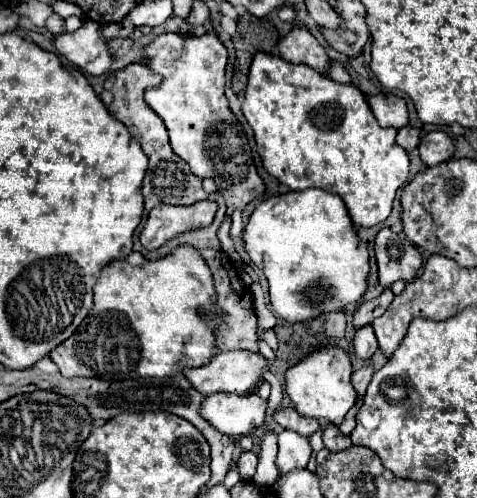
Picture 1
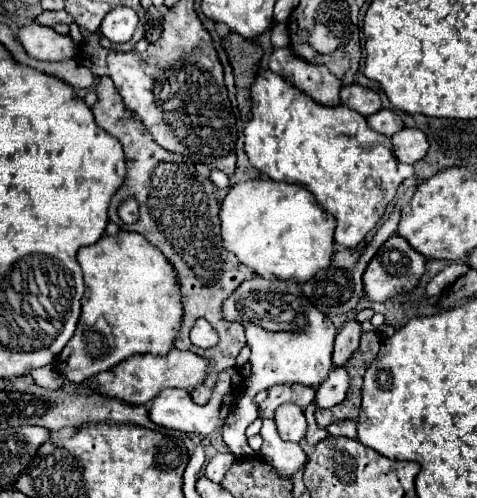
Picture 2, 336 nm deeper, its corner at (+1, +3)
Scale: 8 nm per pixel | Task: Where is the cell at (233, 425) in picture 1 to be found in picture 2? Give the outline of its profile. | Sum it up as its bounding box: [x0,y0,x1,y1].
[150,368,244,436]

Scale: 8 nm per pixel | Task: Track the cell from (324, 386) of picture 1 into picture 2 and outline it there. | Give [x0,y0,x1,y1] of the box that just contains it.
[222,276,336,458]

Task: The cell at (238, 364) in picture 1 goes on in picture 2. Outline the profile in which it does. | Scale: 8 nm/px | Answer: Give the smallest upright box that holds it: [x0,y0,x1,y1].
[94,350,210,404]

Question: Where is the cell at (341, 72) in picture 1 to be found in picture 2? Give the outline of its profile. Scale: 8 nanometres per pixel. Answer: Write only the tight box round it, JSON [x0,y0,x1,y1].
[340,84,382,116]

